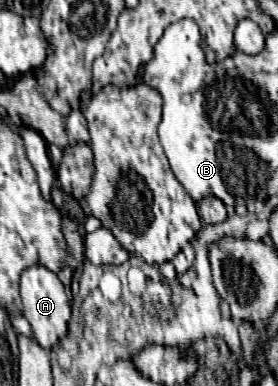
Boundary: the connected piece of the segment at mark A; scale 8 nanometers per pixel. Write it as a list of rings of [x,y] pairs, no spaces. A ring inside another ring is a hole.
[[[34,264],[22,272],[20,296],[22,296],[22,304],[24,304],[22,314],[30,322],[34,338],[38,340],[38,344],[44,350],[52,350],[60,342],[60,338],[66,336],[68,320],[71,319],[71,306],[66,298],[66,292],[64,292],[64,284],[52,270],[48,270],[46,266]]]

